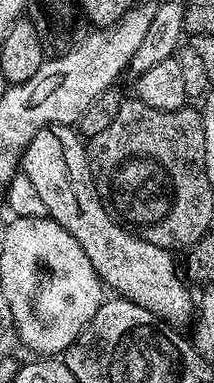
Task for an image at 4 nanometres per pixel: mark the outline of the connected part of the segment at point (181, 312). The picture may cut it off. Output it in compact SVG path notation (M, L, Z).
M52 124L41 128L23 151L21 172L29 176L41 200L45 200L51 221L61 224L61 228L81 244L100 279L108 287L115 286L116 295L130 298L167 324L174 318L187 318L193 314L193 294L191 298L180 267L178 270L171 259L174 258L172 251L149 244L149 240L139 237L117 220L95 185L88 147L70 125Z

